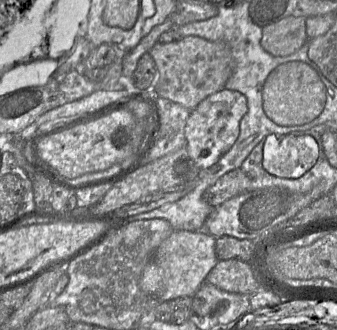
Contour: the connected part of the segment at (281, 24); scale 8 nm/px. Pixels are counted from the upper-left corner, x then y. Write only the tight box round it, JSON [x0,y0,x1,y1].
[261,17,307,56]

